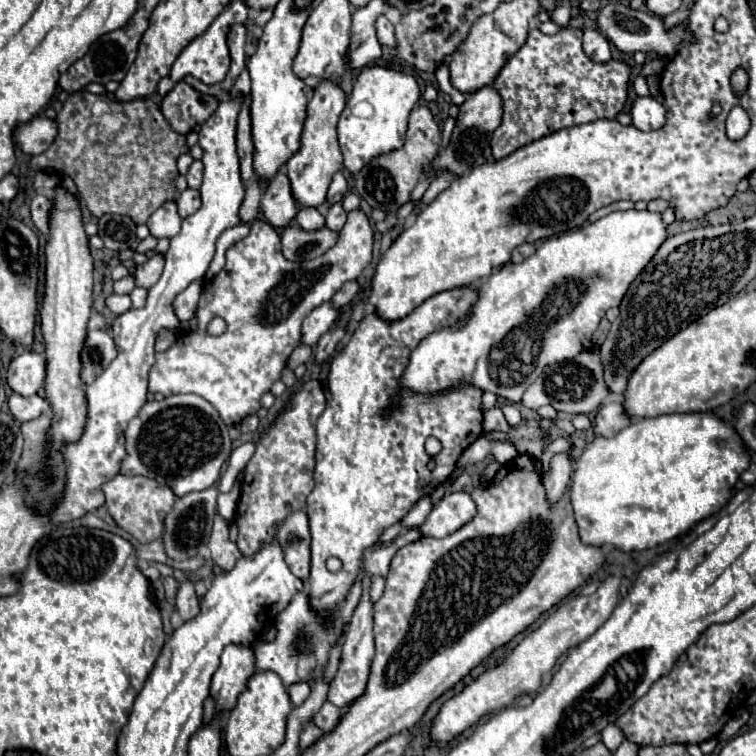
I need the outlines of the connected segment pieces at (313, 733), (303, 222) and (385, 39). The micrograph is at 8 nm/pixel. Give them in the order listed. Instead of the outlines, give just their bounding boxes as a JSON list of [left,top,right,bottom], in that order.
[[299,724,323,750],[297,208,325,230],[377,16,397,48]]

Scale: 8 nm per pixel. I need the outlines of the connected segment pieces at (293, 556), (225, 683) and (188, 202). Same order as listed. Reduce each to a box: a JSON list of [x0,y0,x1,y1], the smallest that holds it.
[[277,510,311,580],[211,644,255,712],[177,188,201,218]]

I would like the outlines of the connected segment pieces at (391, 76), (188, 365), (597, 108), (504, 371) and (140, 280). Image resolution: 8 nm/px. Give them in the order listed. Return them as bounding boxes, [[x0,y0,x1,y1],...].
[[339,66,421,172],[149,210,373,426],[491,26,629,160],[401,210,667,402],[135,252,165,288]]

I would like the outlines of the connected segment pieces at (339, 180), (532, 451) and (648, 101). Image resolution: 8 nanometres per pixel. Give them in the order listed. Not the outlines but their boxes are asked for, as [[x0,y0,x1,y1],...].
[[327,172,347,206],[503,426,545,458],[631,96,665,130]]

